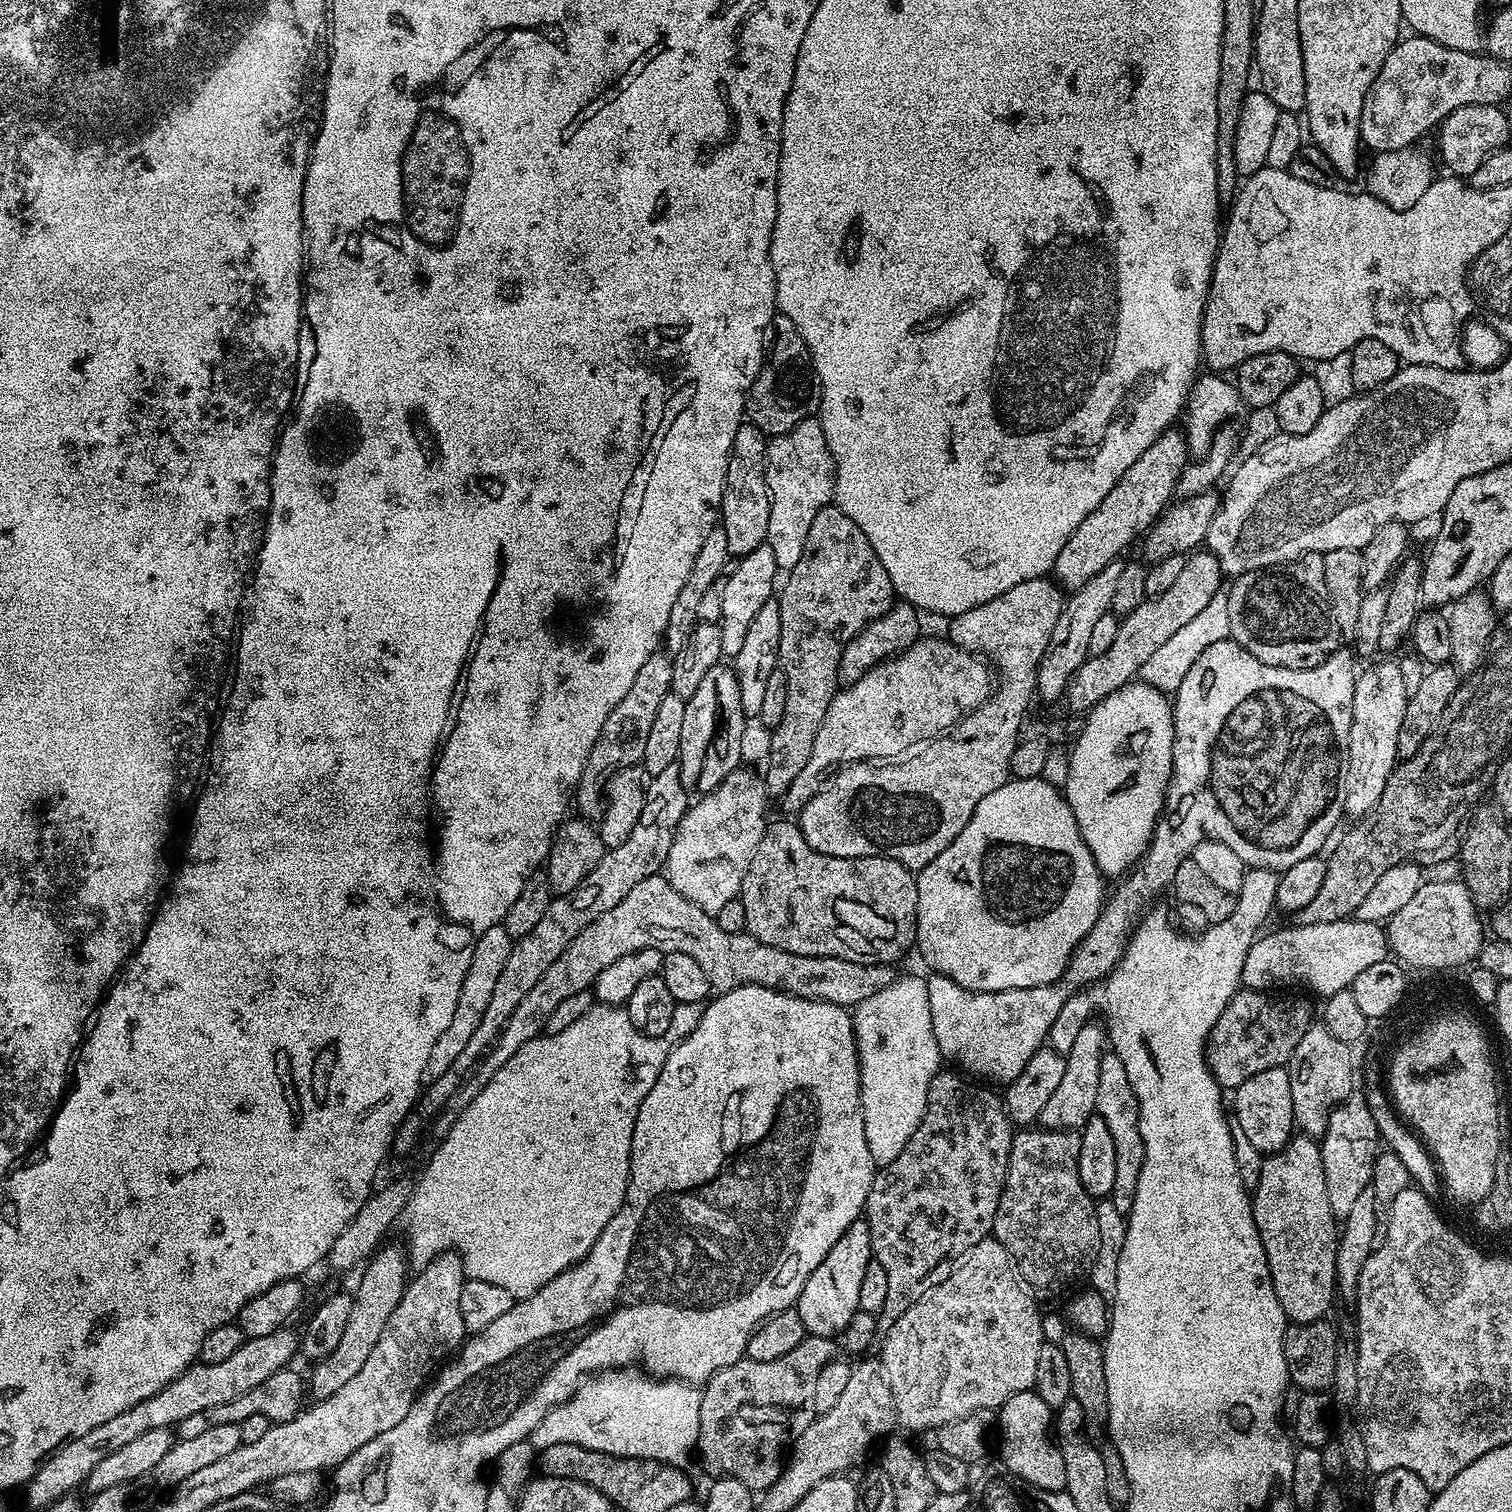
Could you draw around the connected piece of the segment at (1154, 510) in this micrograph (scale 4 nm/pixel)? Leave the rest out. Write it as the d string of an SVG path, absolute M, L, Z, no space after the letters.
M1176 426L1168 428L1155 442L1145 444L1146 451L1139 456L1138 462L1134 462L1134 466L1130 466L1130 470L1126 470L1126 474L1122 474L1122 478L1118 478L1118 482L1112 486L1110 494L1106 494L1106 498L1102 498L1100 505L1080 523L1078 530L1074 530L1074 534L1070 534L1066 546L1062 546L1062 550L1058 554L1054 569L1055 583L1061 589L1078 589L1086 582L1090 582L1090 578L1094 578L1094 574L1102 571L1107 564L1120 560L1123 552L1131 546L1132 539L1135 536L1143 537L1148 529L1160 519L1164 509L1169 507L1176 492L1176 483L1180 481L1180 473L1190 463L1190 457L1188 457L1189 437L1183 431L1180 433L1178 429L1179 427Z

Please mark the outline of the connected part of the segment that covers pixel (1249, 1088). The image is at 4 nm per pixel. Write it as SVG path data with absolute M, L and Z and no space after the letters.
M1278 1067L1263 1070L1262 1073L1243 1082L1240 1088L1235 1089L1236 1112L1234 1112L1234 1118L1241 1124L1246 1137L1250 1138L1251 1145L1256 1146L1260 1153L1283 1152L1294 1135L1296 1118L1292 1105L1291 1081L1289 1069Z

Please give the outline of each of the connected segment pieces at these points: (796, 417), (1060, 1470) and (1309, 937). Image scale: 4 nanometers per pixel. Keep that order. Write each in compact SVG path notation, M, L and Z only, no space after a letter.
M777 314L772 317L772 337L766 348L764 364L748 391L747 419L768 438L794 430L802 421L813 419L820 410L820 379L796 325L786 316Z
M1034 1390L1014 1394L998 1410L998 1432L1000 1428L1000 1456L1004 1464L1020 1480L1033 1484L1040 1492L1063 1492L1066 1489L1066 1462L1062 1462L1062 1454L1054 1439L1054 1412L1038 1398Z
M1349 918L1335 920L1325 924L1296 924L1292 928L1284 928L1281 932L1265 931L1259 938L1253 939L1248 945L1246 962L1240 975L1243 987L1272 990L1275 984L1285 980L1288 984L1305 984L1313 988L1320 998L1327 998L1345 991L1366 966L1374 966L1374 962L1385 959L1386 932L1380 924L1371 924L1365 920Z

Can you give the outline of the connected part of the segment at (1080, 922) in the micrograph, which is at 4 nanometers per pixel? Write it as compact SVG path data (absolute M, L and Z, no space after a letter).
M1037 778L1035 780L1018 780L1009 779L1008 783L1003 784L998 790L994 790L994 794L986 794L986 798L982 798L982 802L978 802L978 806L974 806L974 814L970 814L970 822L966 822L966 826L962 826L962 834L958 834L958 838L954 838L954 842L950 842L950 846L946 846L946 850L942 850L942 854L938 854L938 858L934 858L934 862L930 862L925 868L919 869L916 876L916 889L918 890L918 910L916 911L916 939L915 947L920 947L920 956L926 963L932 967L933 973L950 978L954 982L958 982L958 986L969 988L971 992L1005 992L1006 990L1014 990L1015 988L1033 988L1034 986L1046 986L1054 984L1064 971L1068 969L1070 958L1074 954L1074 950L1078 946L1078 942L1082 942L1082 938L1086 938L1086 934L1094 926L1094 922L1098 922L1100 910L1106 903L1106 891L1104 892L1105 877L1102 875L1099 866L1094 862L1092 851L1084 844L1084 839L1080 837L1080 827L1074 818L1072 808L1068 805L1067 799L1062 795L1061 789L1056 788L1052 784L1047 784L1047 779Z

